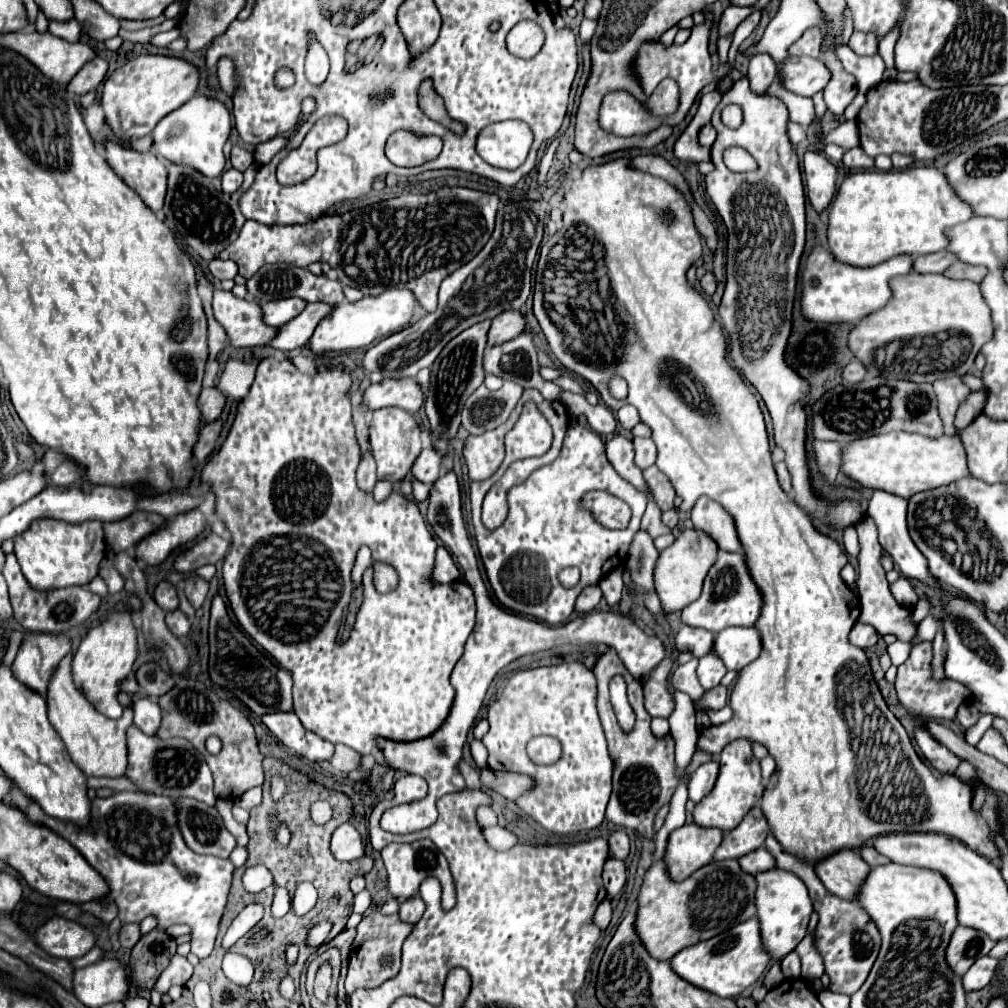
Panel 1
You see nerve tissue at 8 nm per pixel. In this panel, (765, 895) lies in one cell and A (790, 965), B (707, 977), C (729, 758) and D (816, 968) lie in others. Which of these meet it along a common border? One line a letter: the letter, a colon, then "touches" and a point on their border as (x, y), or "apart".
A: touches (787, 954)
B: touches (760, 938)
C: apart
D: touches (799, 943)

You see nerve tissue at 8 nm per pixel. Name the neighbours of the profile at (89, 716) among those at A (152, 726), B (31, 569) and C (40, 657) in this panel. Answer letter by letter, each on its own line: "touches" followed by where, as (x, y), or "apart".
A: touches (132, 714)
B: apart
C: touches (53, 672)

